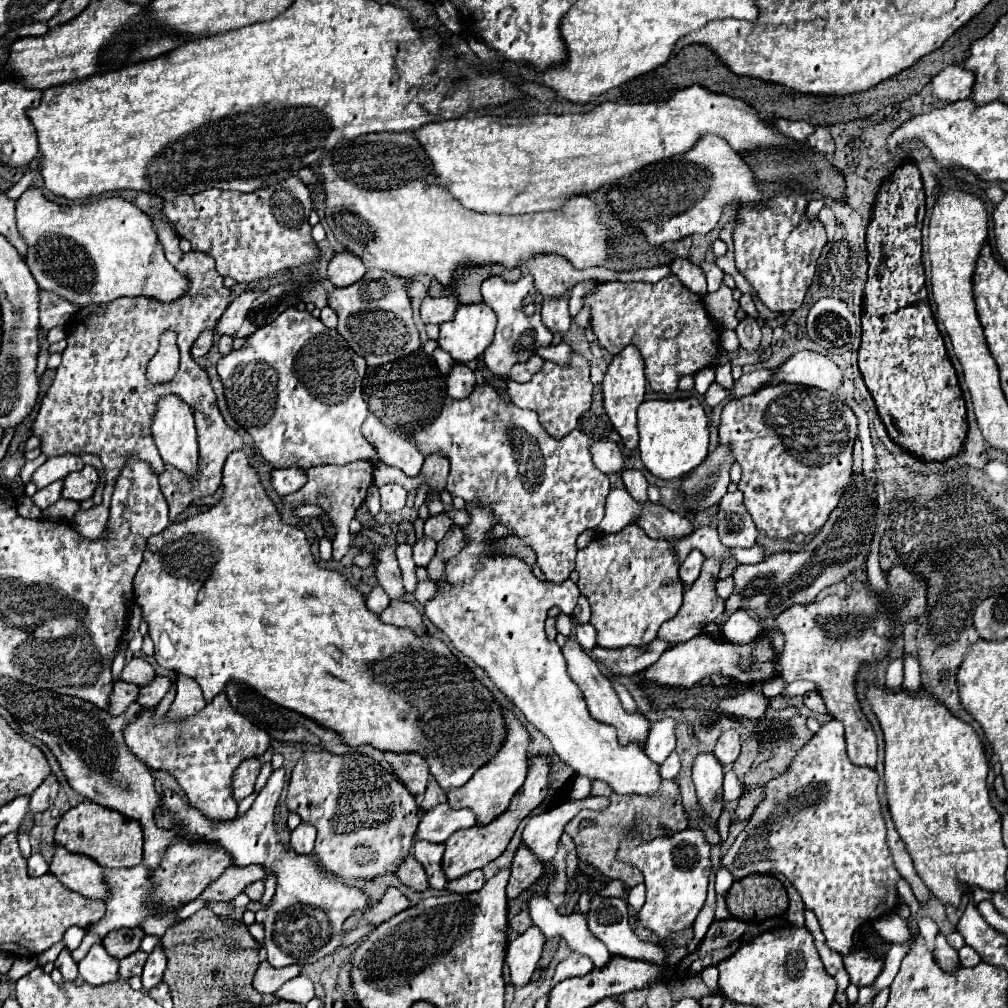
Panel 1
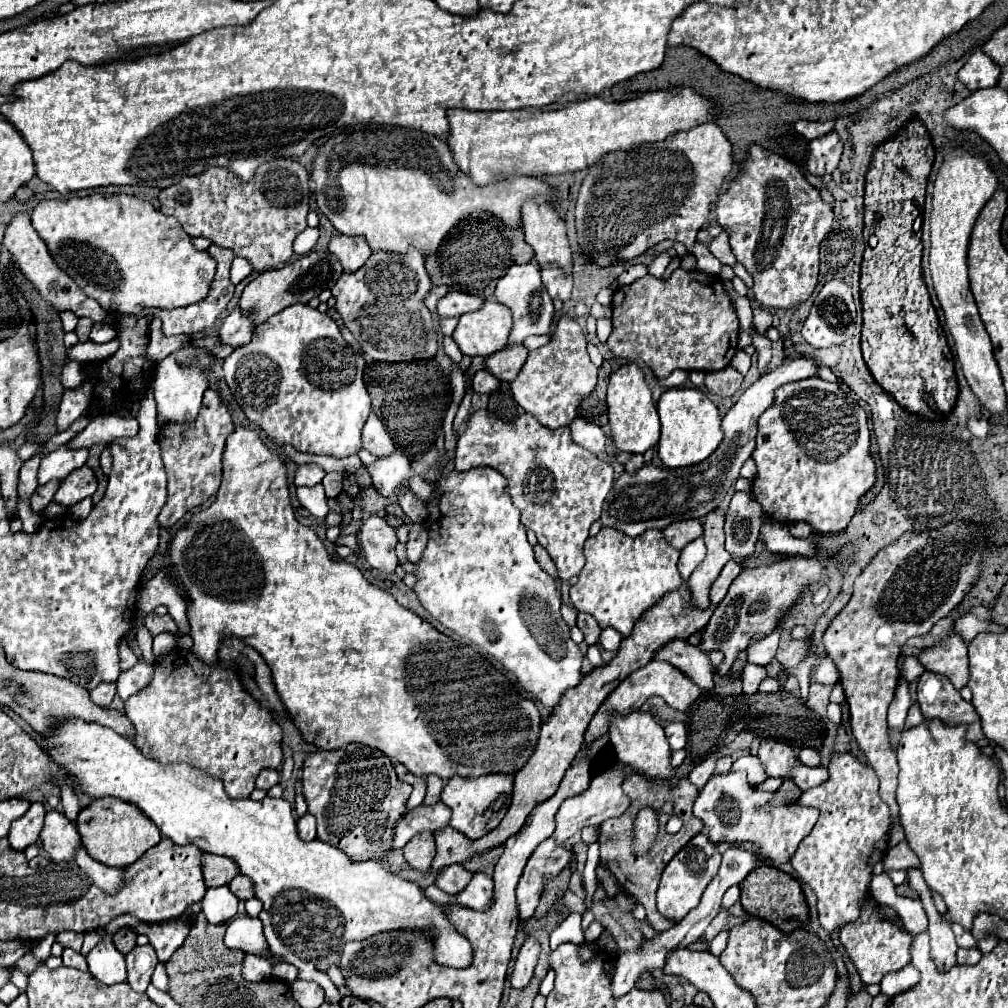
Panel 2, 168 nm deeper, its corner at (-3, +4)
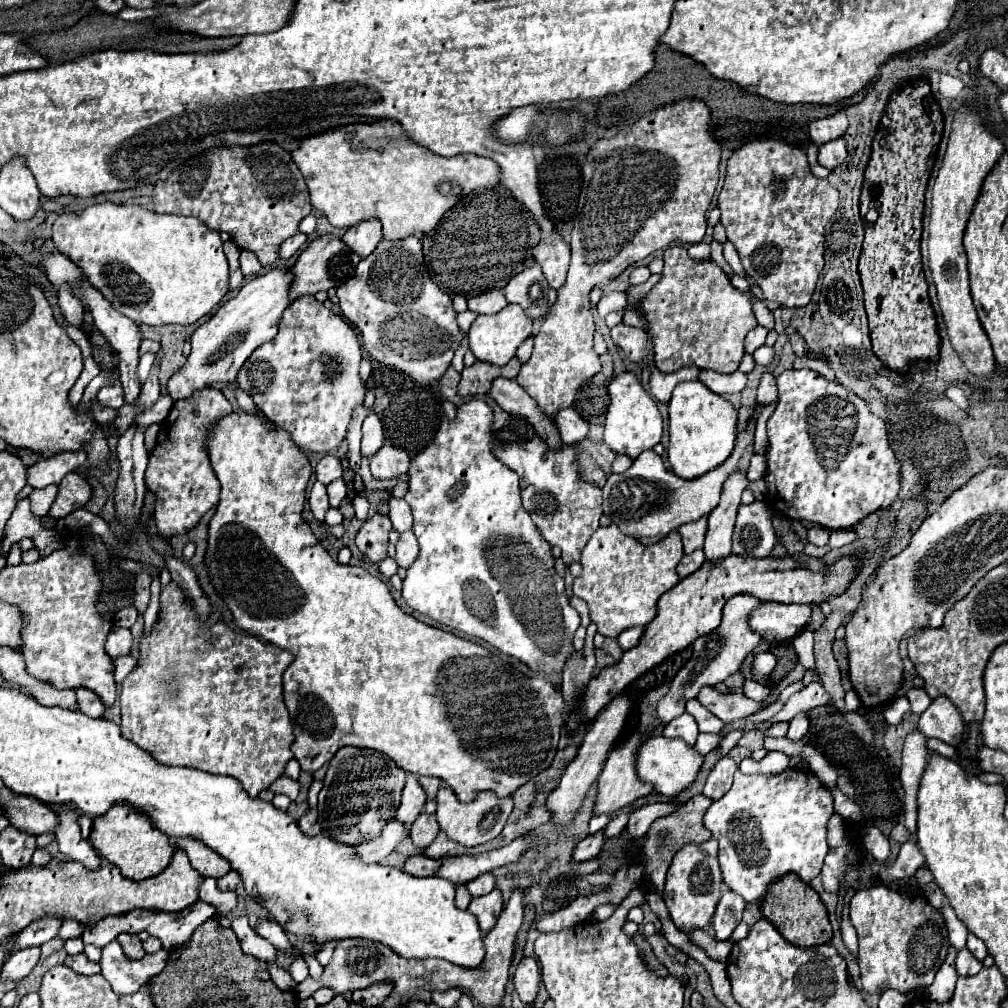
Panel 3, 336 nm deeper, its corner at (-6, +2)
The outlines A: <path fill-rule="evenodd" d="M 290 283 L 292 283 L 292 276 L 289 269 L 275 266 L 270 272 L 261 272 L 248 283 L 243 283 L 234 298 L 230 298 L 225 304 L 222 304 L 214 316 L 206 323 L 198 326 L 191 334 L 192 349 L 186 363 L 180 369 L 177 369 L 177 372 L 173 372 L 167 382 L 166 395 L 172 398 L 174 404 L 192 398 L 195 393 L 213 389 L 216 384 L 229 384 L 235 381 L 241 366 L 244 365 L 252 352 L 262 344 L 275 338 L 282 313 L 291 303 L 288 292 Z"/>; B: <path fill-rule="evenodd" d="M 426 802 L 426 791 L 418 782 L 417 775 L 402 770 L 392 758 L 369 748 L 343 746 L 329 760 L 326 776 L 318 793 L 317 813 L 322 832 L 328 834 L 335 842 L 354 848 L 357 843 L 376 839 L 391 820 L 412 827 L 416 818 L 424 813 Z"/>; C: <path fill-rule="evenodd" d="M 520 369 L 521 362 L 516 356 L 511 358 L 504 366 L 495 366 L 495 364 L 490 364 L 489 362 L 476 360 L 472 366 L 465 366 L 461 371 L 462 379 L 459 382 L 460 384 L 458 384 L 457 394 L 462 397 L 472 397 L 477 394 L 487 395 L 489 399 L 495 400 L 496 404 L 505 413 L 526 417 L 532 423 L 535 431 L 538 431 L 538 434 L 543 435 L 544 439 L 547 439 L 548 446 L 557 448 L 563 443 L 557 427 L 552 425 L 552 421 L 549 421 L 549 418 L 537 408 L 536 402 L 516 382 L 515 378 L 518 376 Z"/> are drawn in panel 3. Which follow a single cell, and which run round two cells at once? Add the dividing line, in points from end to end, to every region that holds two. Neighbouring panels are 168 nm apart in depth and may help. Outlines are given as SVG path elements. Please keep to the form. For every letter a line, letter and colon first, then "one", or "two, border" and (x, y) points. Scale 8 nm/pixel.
A: one
B: two, border (406, 772), (400, 794), (400, 803), (395, 812), (395, 819)
C: two, border (514, 379), (498, 376), (489, 385), (487, 394)

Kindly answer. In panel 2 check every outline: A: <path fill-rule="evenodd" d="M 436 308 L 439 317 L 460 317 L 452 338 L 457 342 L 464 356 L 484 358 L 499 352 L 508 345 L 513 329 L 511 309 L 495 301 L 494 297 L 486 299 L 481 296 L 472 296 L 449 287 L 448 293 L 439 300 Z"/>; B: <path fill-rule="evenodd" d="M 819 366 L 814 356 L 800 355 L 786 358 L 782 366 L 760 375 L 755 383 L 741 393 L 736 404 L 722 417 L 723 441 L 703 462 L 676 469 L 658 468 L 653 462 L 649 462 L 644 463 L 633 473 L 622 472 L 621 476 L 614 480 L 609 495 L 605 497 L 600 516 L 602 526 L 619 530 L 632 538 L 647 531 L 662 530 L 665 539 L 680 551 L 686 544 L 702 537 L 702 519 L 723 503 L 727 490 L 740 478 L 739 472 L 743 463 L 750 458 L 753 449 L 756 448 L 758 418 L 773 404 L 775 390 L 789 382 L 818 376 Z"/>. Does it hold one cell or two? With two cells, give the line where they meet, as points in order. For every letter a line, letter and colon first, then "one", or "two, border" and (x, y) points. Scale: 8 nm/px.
A: two, border (487, 299), (479, 309), (466, 311), (460, 317)
B: two, border (701, 519), (678, 519), (661, 529)

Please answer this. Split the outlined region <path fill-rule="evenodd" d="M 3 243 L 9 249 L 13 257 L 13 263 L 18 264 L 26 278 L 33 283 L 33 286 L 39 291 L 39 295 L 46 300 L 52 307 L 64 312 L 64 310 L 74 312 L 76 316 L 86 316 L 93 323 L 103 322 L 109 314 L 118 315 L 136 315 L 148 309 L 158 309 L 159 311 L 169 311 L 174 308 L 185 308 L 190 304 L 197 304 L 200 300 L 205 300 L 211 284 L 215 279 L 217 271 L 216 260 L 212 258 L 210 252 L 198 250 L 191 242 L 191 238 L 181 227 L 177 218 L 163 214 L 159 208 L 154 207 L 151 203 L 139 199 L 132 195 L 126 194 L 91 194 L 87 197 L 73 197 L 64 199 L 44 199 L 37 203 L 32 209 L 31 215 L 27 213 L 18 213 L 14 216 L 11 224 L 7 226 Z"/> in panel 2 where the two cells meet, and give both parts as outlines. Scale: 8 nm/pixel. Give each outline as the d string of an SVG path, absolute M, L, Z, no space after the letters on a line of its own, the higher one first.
M126 194L44 199L30 215L60 268L107 313L136 315L148 309L169 311L205 300L217 271L210 252L198 250L177 218Z
M18 213L14 216L11 224L7 226L3 243L9 249L9 252L11 252L13 263L18 264L20 270L33 283L33 286L39 291L41 298L46 300L48 304L51 304L52 307L55 307L60 312L67 310L74 312L78 317L86 316L93 323L99 323L105 320L105 317L108 315L106 310L101 308L97 300L87 296L84 290L78 287L76 280L73 280L69 276L69 273L65 273L57 265L57 262L53 259L51 253L49 253L49 248L45 240L33 228L30 215L27 215L27 213Z

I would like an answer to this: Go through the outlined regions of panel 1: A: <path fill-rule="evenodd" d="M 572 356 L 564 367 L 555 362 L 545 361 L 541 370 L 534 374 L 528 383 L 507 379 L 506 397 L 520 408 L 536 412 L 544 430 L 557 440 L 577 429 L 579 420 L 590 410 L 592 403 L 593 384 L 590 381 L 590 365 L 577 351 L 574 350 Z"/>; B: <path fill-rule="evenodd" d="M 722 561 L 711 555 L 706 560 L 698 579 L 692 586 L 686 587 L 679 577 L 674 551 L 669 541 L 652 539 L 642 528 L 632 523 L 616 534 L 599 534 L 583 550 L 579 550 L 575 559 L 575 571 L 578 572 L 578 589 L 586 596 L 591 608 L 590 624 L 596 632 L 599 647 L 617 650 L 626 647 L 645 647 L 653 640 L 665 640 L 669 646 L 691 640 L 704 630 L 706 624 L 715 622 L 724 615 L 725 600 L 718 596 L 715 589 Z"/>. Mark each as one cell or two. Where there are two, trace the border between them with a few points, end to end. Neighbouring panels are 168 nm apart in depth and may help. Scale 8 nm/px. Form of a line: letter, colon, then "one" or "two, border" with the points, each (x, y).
A: one
B: two, border (686, 587), (682, 594), (680, 607), (657, 630), (657, 636)

